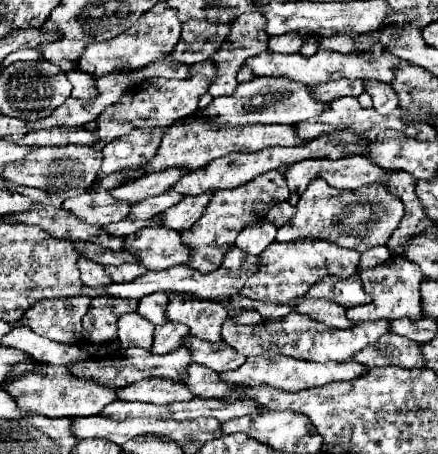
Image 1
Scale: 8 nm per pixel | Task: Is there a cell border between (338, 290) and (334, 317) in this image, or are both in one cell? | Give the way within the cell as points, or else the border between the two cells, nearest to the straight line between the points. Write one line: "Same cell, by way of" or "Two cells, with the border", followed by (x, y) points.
Two cells, with the border (306, 296), (313, 299), (333, 301), (333, 303), (336, 303), (337, 305), (342, 305), (346, 308)

